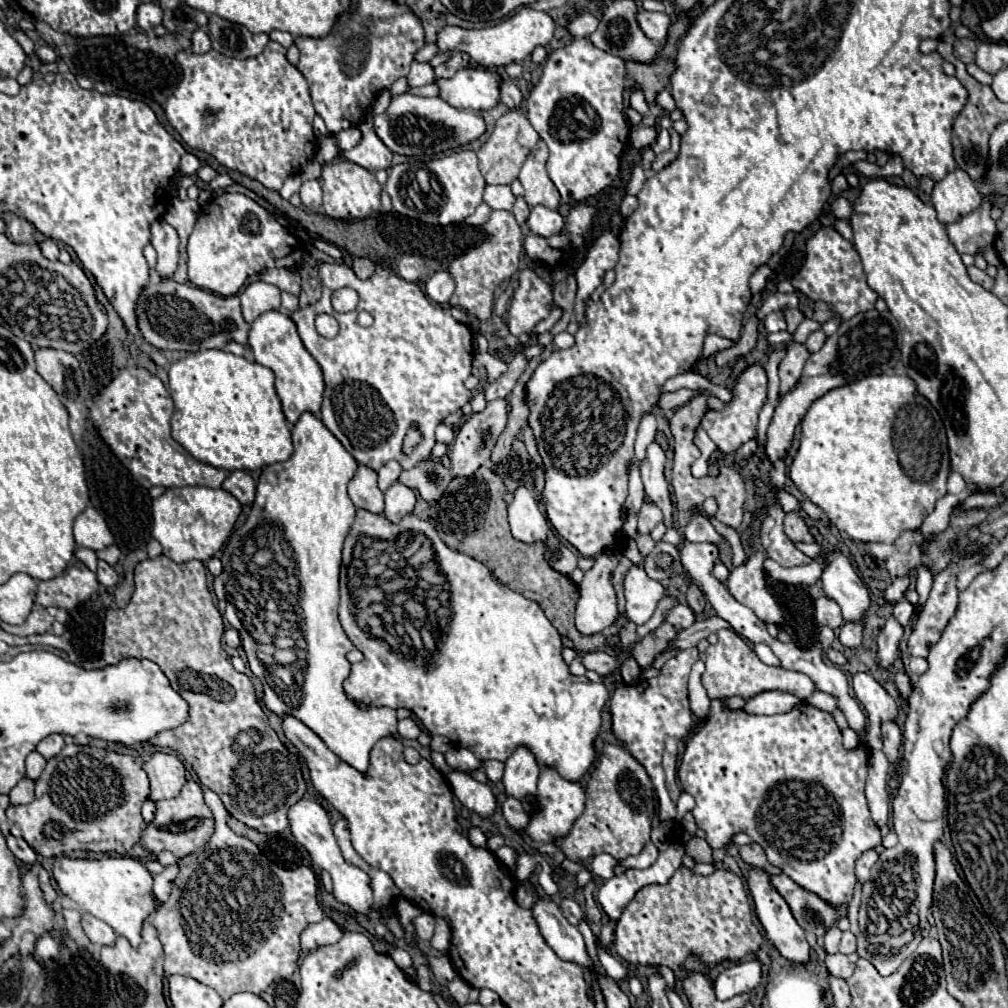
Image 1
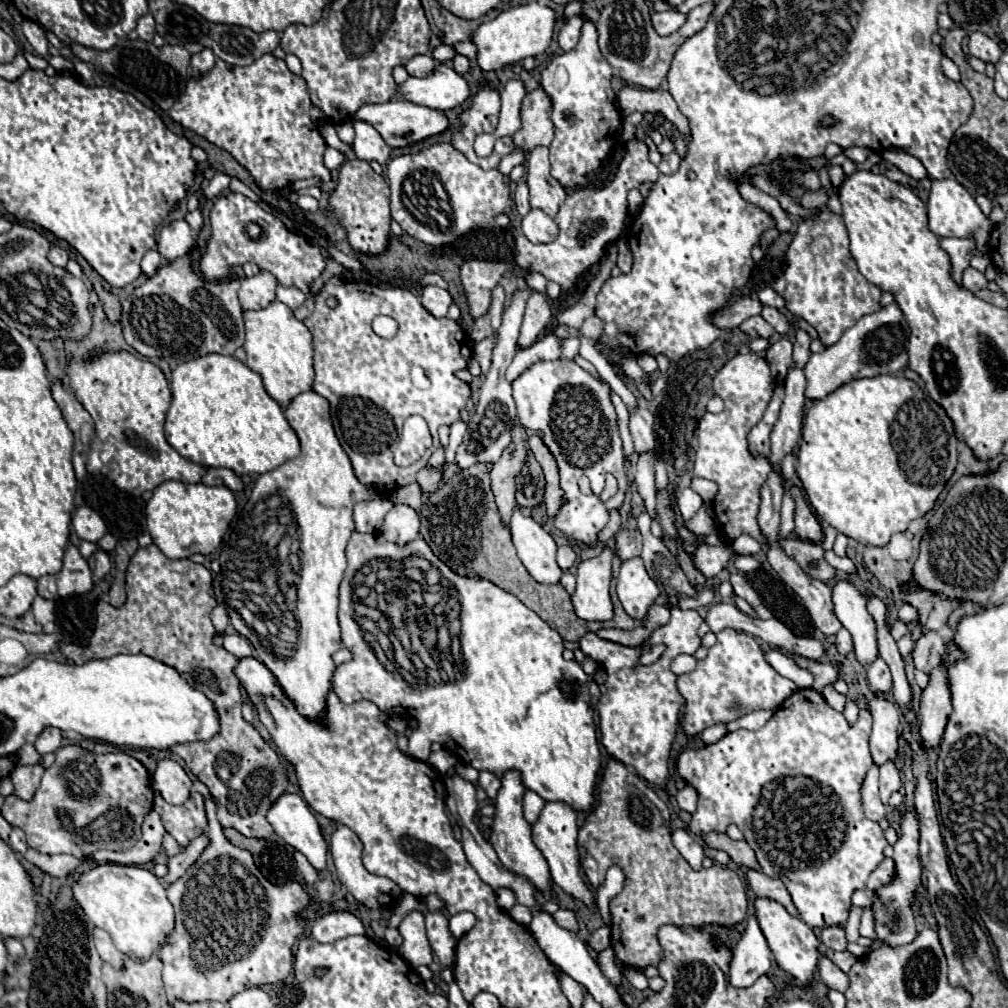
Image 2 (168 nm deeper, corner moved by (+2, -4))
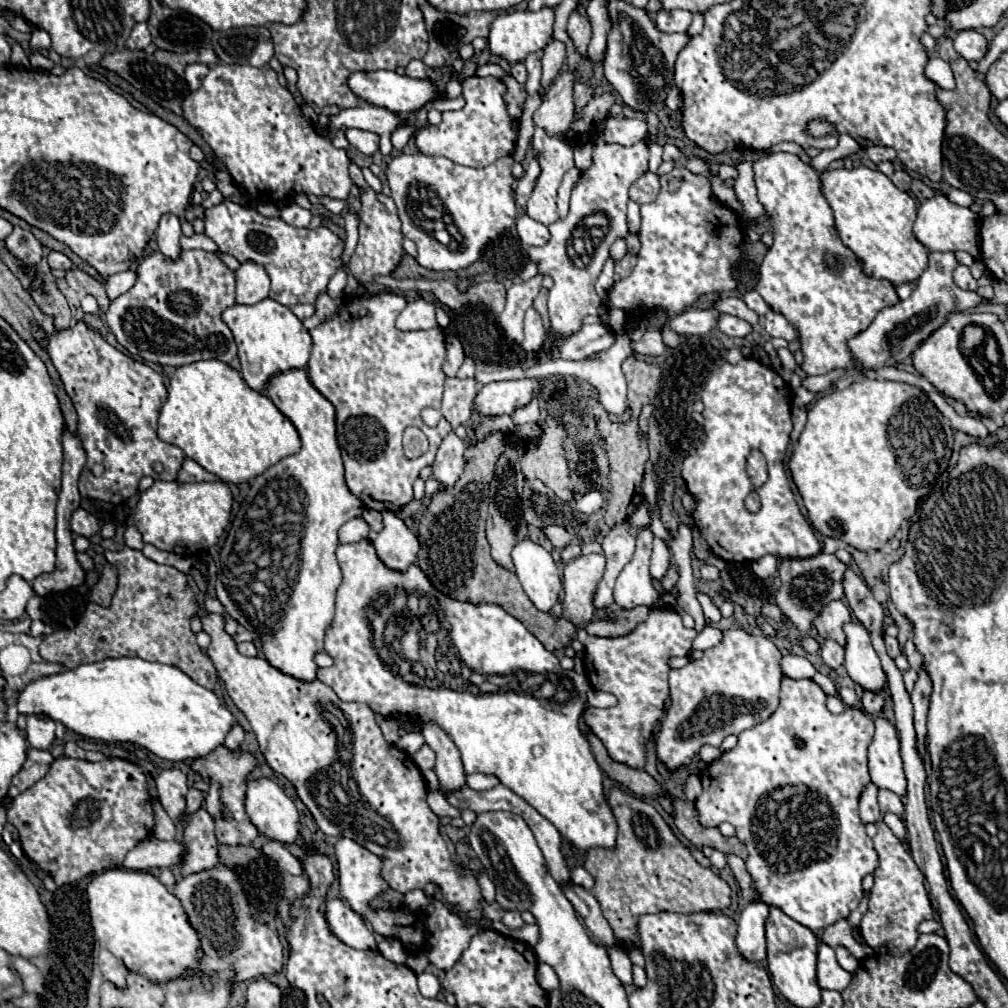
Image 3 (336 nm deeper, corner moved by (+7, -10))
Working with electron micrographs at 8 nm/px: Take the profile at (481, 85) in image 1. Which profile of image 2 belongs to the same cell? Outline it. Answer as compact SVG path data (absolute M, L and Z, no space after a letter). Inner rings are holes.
M437 64L435 70L425 78L409 76L397 86L397 92L409 102L441 112L457 108L469 98L469 86L465 78L447 64Z

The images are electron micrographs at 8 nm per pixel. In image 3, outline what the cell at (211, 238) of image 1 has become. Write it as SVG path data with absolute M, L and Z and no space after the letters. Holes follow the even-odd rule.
M220 202L212 208L204 210L206 220L206 236L210 236L218 250L234 256L238 262L256 262L260 264L270 280L270 298L284 306L294 304L314 304L320 292L326 292L326 284L332 274L340 268L344 242L320 226L316 230L294 228L286 224L282 218L266 218L258 214L254 208L244 208L236 202Z

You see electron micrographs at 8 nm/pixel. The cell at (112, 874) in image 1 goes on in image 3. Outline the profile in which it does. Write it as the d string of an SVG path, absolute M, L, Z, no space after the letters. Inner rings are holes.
M124 868L106 870L90 880L86 898L96 940L120 958L128 970L162 984L168 978L180 976L188 966L196 968L200 958L198 934L190 928L180 900L152 874Z

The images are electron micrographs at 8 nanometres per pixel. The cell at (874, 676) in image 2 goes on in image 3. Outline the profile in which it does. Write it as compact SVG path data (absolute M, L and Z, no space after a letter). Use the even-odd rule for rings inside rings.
M866 690L864 696L862 696L862 706L864 706L864 710L866 710L868 714L878 714L878 712L882 710L884 702L886 702L886 698L884 698L880 692L870 692L870 690Z

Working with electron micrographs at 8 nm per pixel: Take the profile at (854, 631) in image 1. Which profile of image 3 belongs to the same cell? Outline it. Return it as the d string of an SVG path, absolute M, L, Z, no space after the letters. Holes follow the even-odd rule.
M826 640L826 644L822 646L820 654L824 658L824 664L828 664L834 670L844 664L844 648L834 640Z

